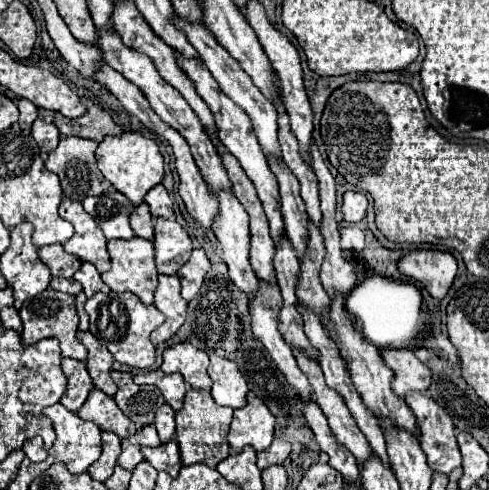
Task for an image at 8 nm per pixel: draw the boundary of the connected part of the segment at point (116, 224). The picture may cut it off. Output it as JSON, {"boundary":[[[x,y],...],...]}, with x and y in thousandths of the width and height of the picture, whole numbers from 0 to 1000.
{"boundary":[[[231,382],[198,402],[178,402],[170,422],[211,467],[219,488],[268,488],[276,480],[264,459],[272,414]]]}

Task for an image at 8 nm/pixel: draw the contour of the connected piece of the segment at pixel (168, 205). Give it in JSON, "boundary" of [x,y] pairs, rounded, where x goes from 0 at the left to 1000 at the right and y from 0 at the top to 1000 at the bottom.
{"boundary":[[[317,378],[297,398],[297,414],[305,418],[305,431],[313,443],[337,443],[337,447],[354,443],[354,410],[333,378]]]}

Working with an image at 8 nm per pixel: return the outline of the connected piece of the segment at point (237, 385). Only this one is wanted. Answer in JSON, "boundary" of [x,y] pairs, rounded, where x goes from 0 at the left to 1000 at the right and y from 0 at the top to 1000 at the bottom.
{"boundary":[[[431,724],[427,769],[436,778],[431,806],[436,806],[440,822],[464,827],[464,831],[476,831],[476,835],[501,831],[501,822],[505,822],[505,814],[501,814],[505,782],[501,782],[493,757],[485,753],[485,745],[476,737]]]}

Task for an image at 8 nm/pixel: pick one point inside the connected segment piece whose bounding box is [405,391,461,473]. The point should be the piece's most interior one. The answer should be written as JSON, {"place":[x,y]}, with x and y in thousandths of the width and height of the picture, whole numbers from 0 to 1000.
{"place":[894,898]}

